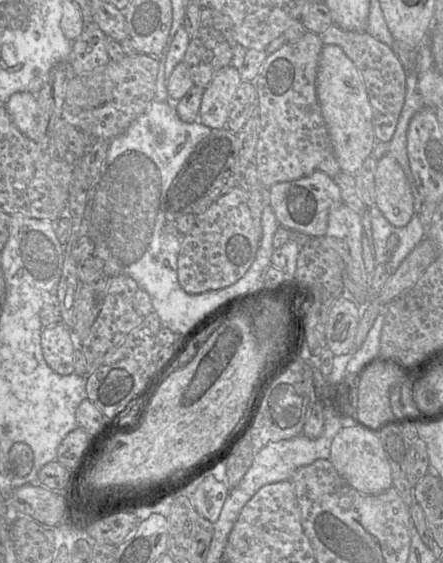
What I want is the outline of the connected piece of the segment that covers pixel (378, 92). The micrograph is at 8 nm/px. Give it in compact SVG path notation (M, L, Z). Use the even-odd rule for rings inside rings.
M331 25L318 34L323 45L336 45L359 71L373 111L373 126L377 141L389 143L395 132L406 95L406 71L392 49L365 32L352 32Z

